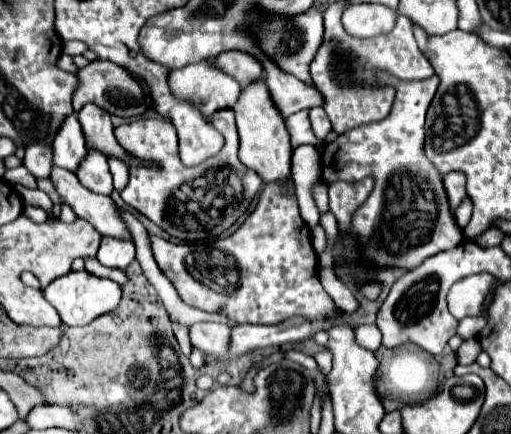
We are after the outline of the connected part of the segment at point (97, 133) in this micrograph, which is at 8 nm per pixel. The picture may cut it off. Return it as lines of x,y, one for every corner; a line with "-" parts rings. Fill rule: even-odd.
96,104
82,106
82,110
78,112
78,120
82,124
82,132
84,132
88,148
100,148
100,152
104,152
106,158
118,158
128,168
134,168
134,166
160,168
158,162
146,162
136,156
130,156
130,152
118,144
118,140
114,138
114,132
112,132
114,126
110,122
110,114
106,110
102,110
100,106
96,106

